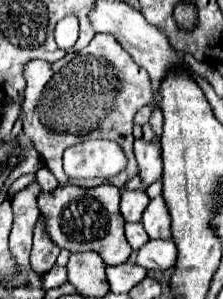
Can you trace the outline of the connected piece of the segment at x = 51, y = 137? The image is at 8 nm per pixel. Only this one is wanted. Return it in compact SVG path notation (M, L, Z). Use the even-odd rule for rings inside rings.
M96 34L86 48L74 54L66 54L56 64L32 60L26 66L24 76L26 90L20 114L24 134L32 140L34 148L44 158L50 172L58 178L60 184L72 182L82 188L114 184L118 188L124 188L124 184L138 174L136 160L132 154L132 120L144 104L152 102L152 88L146 70L124 52L124 48L114 40L114 36ZM88 138L114 140L126 152L128 166L118 176L104 180L70 180L62 170L62 152L68 146Z

